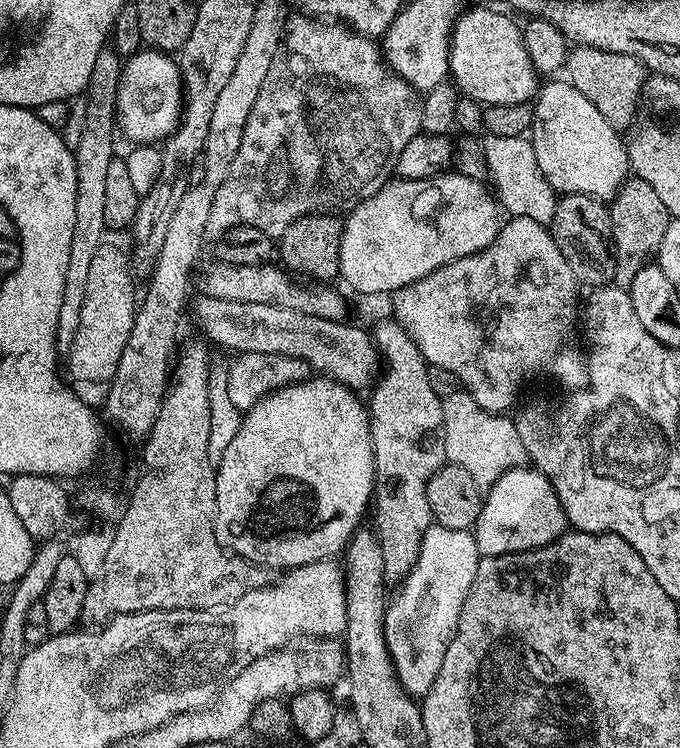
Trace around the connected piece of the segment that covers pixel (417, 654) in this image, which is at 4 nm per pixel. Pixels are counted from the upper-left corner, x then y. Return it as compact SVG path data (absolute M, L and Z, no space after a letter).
M433 522L421 537L416 564L403 577L404 589L396 600L400 620L384 620L388 628L384 641L396 667L396 679L409 697L423 698L430 690L481 559L475 535L467 528L447 528Z

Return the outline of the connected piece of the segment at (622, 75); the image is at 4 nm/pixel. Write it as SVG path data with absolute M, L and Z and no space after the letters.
M576 46L569 51L562 72L567 83L572 84L578 94L583 94L594 105L594 110L598 110L598 114L602 114L602 118L606 118L613 128L623 130L628 123L633 123L646 79L645 69L635 58L610 50Z

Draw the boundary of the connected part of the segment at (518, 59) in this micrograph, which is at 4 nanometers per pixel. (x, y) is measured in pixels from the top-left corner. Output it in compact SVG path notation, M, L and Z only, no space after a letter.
M492 8L466 11L455 17L451 27L448 67L455 87L484 106L531 101L538 92L538 73L528 57L521 25Z

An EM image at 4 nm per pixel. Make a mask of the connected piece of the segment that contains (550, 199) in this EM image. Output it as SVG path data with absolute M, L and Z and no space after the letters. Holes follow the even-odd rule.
M527 135L514 138L488 136L483 141L482 151L487 168L486 176L487 179L492 179L491 187L494 189L494 196L499 207L501 204L508 211L509 217L525 216L531 220L537 220L539 224L551 225L556 213L558 196L544 180L531 139ZM494 187L496 187L496 192Z

